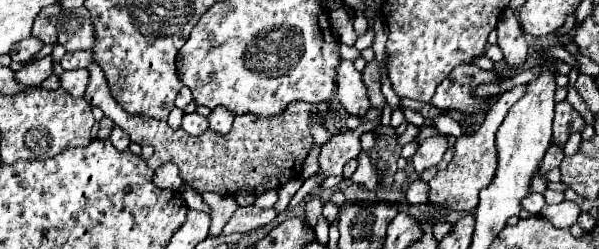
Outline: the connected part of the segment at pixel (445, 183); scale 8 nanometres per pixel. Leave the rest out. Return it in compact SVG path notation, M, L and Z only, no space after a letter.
M517 85L511 91L505 91L501 95L501 99L497 99L497 103L493 105L493 109L489 109L483 125L479 127L479 131L475 131L473 135L461 135L455 141L455 155L449 161L447 169L439 171L431 181L429 181L429 203L435 209L453 209L453 211L471 211L477 207L479 203L479 191L483 187L487 187L495 175L497 169L497 151L495 151L495 133L497 127L501 125L503 117L507 115L507 109L525 95L525 85Z

